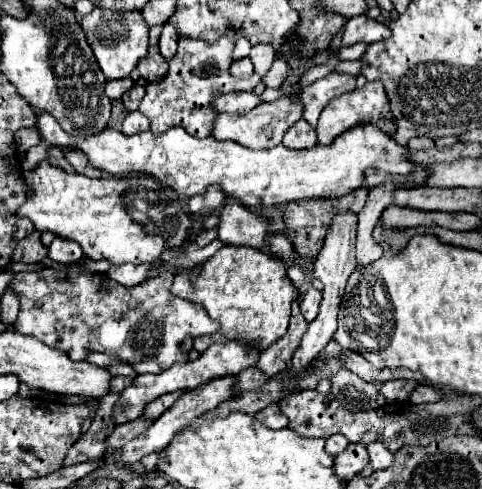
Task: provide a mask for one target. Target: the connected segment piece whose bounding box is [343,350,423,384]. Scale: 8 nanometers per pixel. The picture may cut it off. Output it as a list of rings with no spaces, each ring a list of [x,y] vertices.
[[[343,350],[343,368],[355,372],[357,376],[361,376],[367,382],[387,382],[387,380],[395,380],[395,378],[415,378],[417,382],[423,382],[419,374],[413,374],[411,370],[377,370],[373,368],[373,364],[369,364],[363,356]]]

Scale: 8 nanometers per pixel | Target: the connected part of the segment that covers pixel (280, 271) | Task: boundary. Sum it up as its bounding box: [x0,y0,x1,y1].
[171,246,295,354]

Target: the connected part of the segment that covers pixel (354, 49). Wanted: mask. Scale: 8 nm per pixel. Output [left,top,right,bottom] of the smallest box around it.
[339,44,365,60]

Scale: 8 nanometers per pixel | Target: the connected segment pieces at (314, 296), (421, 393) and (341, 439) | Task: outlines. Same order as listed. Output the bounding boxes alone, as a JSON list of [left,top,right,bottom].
[[301,286,321,322],[409,384,441,404],[325,434,347,456]]

